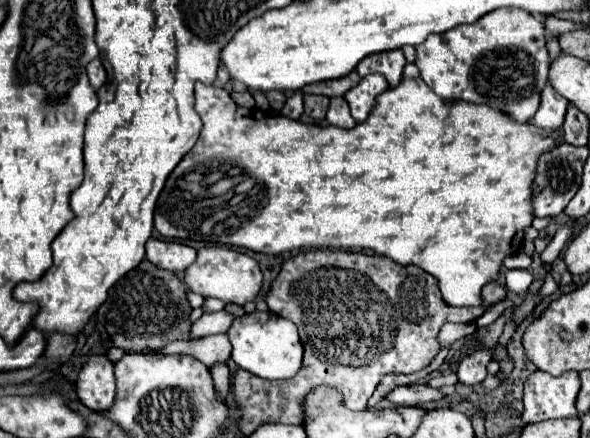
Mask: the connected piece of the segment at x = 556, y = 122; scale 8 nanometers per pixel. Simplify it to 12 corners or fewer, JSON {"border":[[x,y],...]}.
{"border":[[548,82],[532,124],[562,128],[568,100]]}

